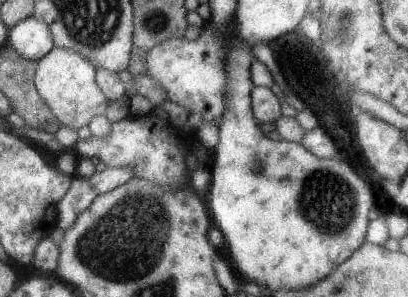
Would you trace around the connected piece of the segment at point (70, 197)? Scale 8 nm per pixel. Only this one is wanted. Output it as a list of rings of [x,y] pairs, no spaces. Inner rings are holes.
[[[77,174],[74,175],[69,189],[57,202],[57,227],[65,231],[73,226],[75,218],[88,208],[96,196],[97,192],[95,192],[95,188],[91,186],[87,178],[81,178]]]

